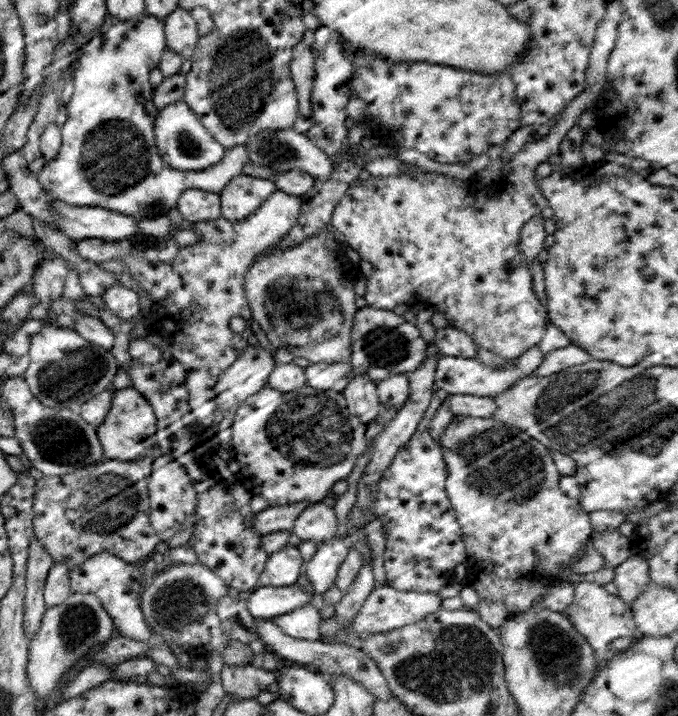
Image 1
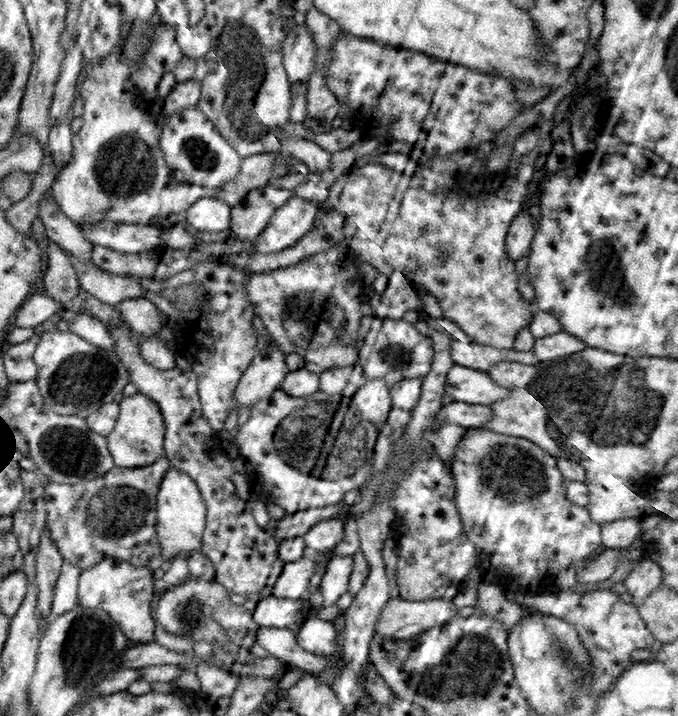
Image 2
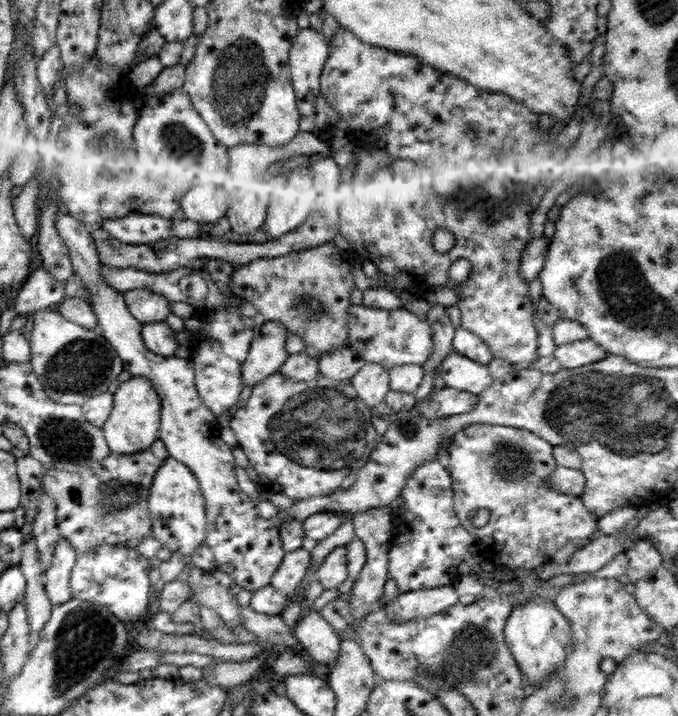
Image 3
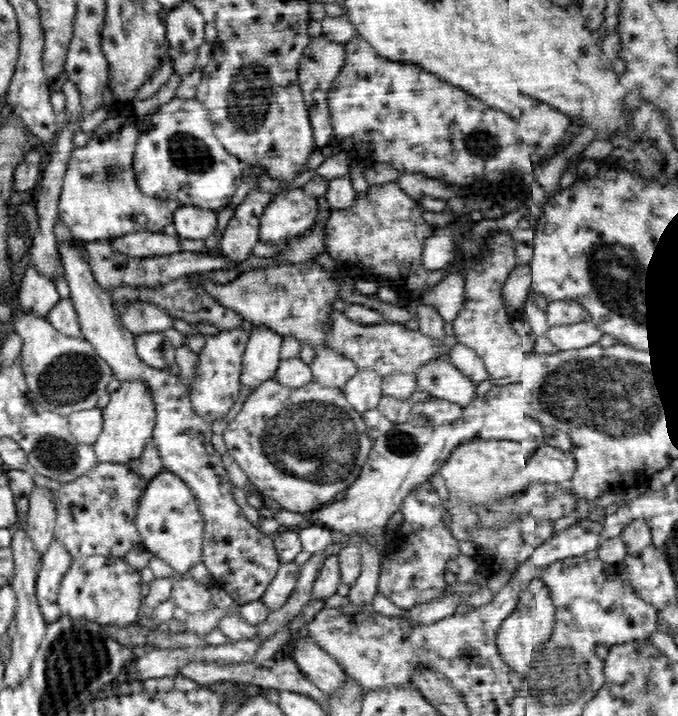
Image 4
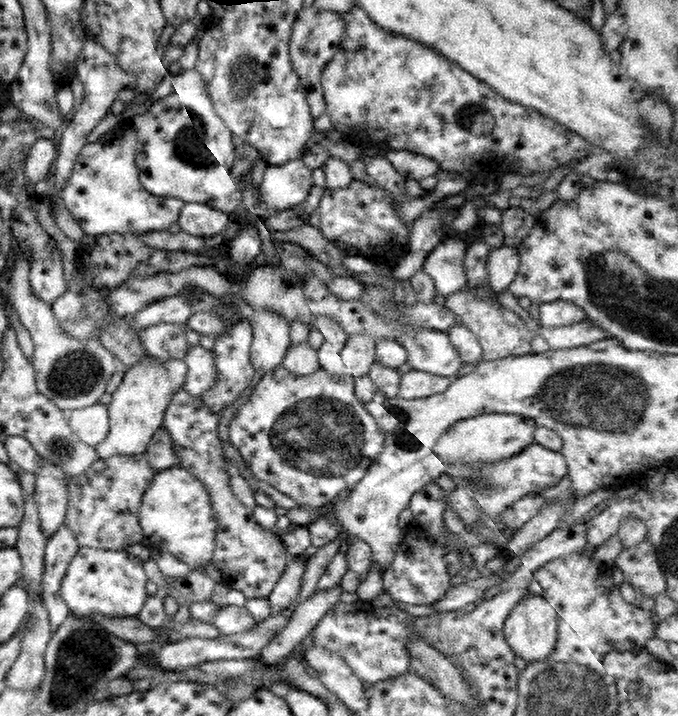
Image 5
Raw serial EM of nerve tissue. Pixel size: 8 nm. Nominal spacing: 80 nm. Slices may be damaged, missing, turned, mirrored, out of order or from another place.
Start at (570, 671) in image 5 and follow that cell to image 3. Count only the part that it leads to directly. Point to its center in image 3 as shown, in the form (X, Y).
(606, 624)

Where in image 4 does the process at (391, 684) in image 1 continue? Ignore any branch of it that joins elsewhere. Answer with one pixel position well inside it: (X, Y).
(379, 652)

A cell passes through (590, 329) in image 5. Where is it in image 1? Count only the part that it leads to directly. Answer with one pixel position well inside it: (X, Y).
(569, 357)

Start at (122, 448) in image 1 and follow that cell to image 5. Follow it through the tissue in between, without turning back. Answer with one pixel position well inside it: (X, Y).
(136, 407)

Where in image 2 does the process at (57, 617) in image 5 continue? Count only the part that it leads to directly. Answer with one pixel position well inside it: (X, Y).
(65, 592)

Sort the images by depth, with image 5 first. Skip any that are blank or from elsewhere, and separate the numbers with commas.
5, 4, 3, 2, 1

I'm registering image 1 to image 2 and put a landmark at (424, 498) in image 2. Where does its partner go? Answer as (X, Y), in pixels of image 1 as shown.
(413, 488)

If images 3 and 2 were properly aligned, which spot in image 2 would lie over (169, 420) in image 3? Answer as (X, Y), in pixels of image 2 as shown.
(172, 430)

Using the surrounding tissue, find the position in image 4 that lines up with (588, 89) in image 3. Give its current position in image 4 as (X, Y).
(596, 75)

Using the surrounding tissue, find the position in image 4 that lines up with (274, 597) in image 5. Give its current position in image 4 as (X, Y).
(267, 601)

